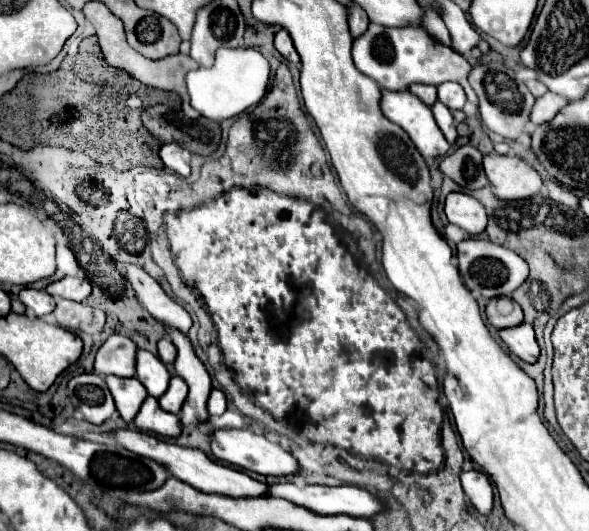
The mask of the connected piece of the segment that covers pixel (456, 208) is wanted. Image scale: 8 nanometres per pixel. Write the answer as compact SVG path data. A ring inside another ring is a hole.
M452 192L446 198L446 216L450 224L464 228L466 232L482 232L487 226L488 216L484 206L470 194ZM470 198L470 200L468 200Z

